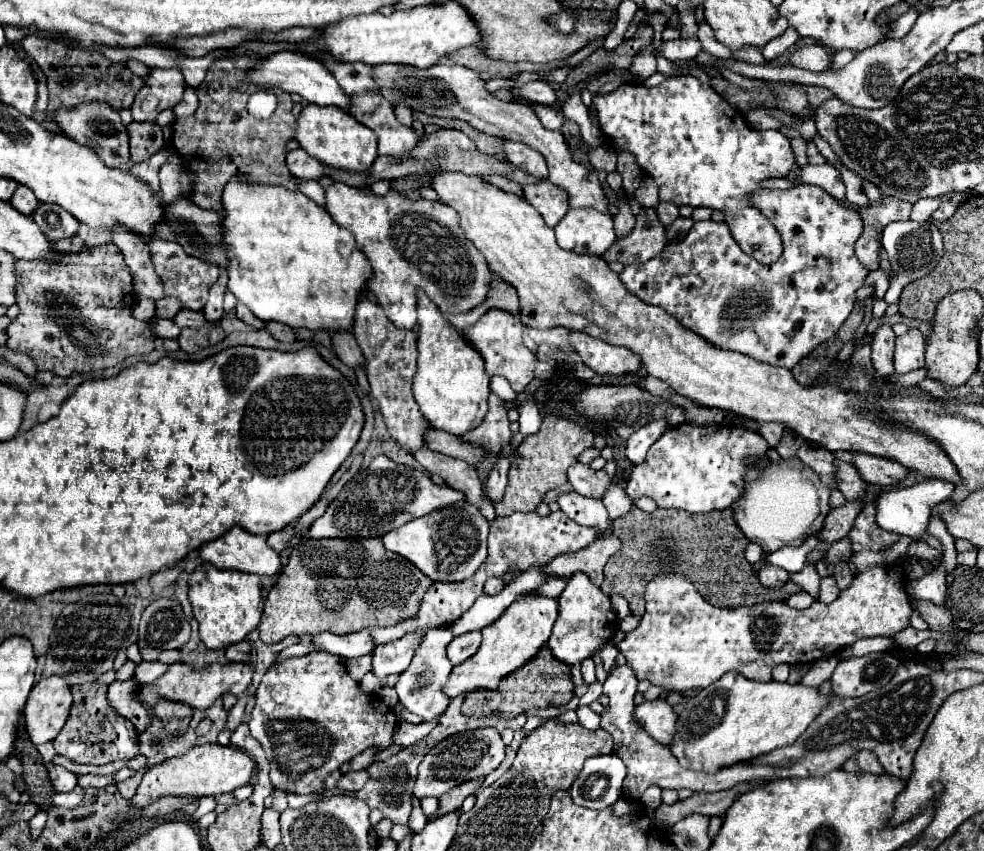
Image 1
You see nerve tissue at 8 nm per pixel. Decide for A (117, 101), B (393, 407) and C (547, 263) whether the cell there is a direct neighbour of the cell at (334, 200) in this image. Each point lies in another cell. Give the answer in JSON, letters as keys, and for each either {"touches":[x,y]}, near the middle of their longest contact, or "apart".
{"A":"apart","B":{"touches":[387,316]},"C":{"touches":[469,238]}}

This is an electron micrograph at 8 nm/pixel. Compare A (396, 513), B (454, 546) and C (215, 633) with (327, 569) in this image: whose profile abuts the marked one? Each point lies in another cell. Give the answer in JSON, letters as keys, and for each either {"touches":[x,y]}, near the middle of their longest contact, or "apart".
{"A":{"touches":[342,537]},"B":{"touches":[407,560]},"C":{"touches":[261,612]}}

